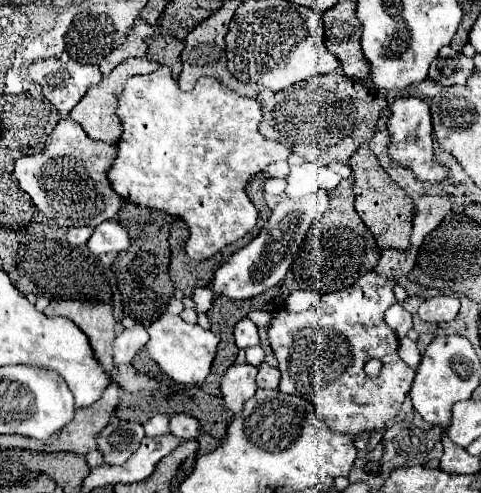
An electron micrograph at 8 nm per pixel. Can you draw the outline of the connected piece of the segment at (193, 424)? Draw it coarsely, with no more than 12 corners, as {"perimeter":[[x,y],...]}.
{"perimeter":[[185,413],[169,415],[169,429],[181,439],[199,435],[199,421]]}

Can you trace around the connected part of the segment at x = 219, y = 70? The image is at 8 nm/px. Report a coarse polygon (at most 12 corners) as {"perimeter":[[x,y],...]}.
{"perimeter":[[239,1],[195,27],[181,53],[179,87],[215,77],[239,95],[257,97],[255,83],[239,83],[225,63],[225,33]]}

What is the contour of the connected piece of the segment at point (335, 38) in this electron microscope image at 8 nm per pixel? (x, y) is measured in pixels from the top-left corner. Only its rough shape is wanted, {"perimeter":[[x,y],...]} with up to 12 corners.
{"perimeter":[[339,1],[323,13],[327,49],[345,75],[365,81],[355,3]]}

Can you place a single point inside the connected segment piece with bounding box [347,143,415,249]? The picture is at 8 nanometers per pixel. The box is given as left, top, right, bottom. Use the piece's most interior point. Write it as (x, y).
(385, 209)

